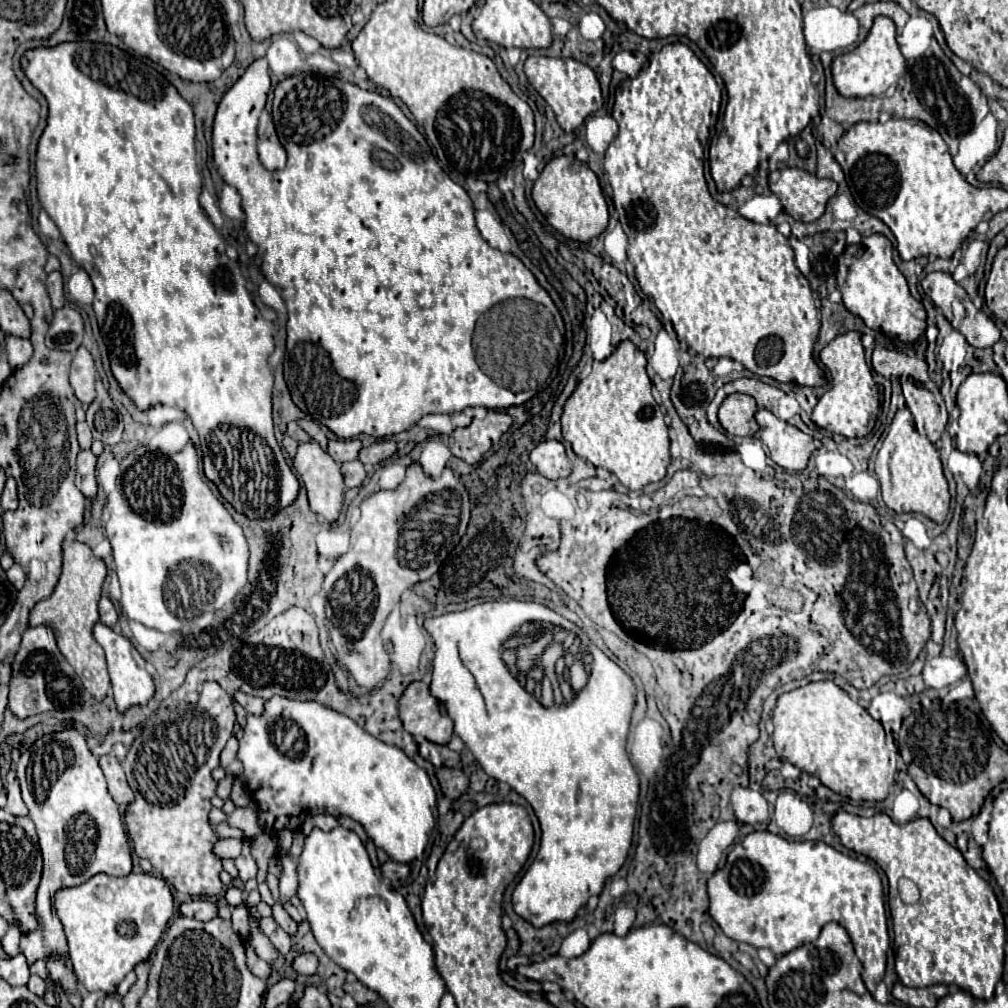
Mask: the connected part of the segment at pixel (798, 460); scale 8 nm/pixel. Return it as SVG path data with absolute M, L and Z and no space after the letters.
M759 409L755 419L759 423L759 439L765 447L765 453L787 471L803 471L811 453L821 447L819 439L813 439L797 427L777 419L767 409Z

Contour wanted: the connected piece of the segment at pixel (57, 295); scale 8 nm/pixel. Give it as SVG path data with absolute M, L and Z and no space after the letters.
M53 271L47 275L47 291L51 297L51 303L55 309L65 305L65 295L63 295L63 277L59 271Z

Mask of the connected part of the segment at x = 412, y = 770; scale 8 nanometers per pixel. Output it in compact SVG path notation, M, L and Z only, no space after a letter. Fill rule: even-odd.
M275 695L265 703L265 713L261 717L247 715L247 725L243 729L243 737L239 739L237 757L245 767L245 777L249 781L247 787L259 805L259 827L265 833L277 833L285 827L297 831L307 817L329 813L333 817L349 815L351 819L359 821L373 843L397 863L415 861L423 855L429 843L429 835L435 827L435 789L425 769L417 767L397 747L379 743L379 739L367 735L367 731L363 731L355 721L337 711L331 711L319 703L291 701ZM283 721L293 721L305 733L307 751L303 751L303 755L297 759L289 759L275 745L275 733L279 733L277 725Z

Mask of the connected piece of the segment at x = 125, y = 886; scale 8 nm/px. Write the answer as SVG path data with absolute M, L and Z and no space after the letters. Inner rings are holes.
M131 873L127 877L95 875L79 887L59 891L55 909L65 927L77 981L87 991L115 993L125 975L147 961L161 939L173 915L173 895L161 877L149 873Z

